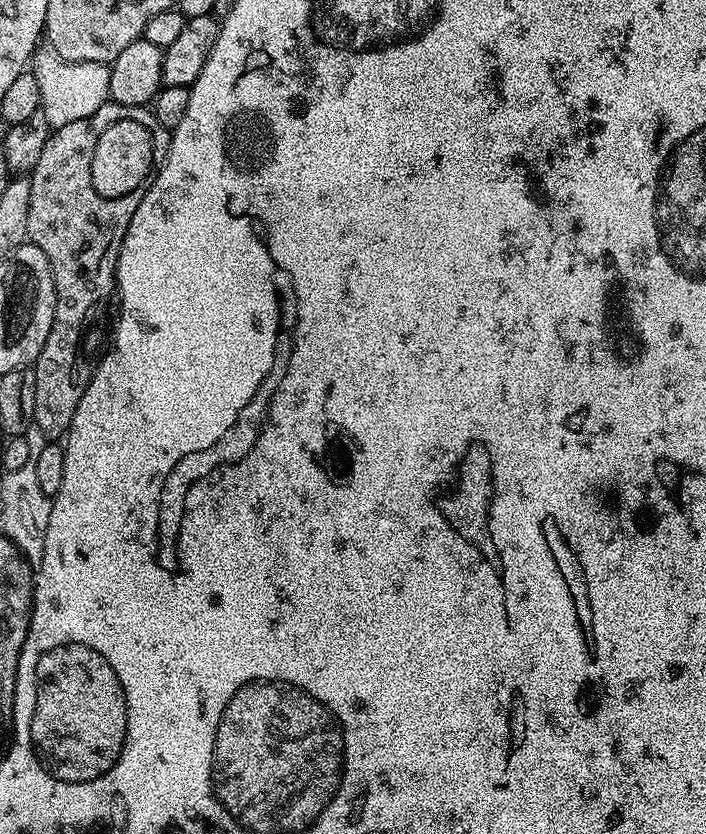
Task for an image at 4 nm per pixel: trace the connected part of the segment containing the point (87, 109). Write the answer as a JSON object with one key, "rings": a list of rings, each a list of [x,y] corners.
{"rings":[[[48,50],[37,51],[30,71],[38,78],[40,111],[43,112],[49,129],[55,130],[70,122],[90,118],[94,110],[109,103],[110,67],[98,62],[70,62]]]}

